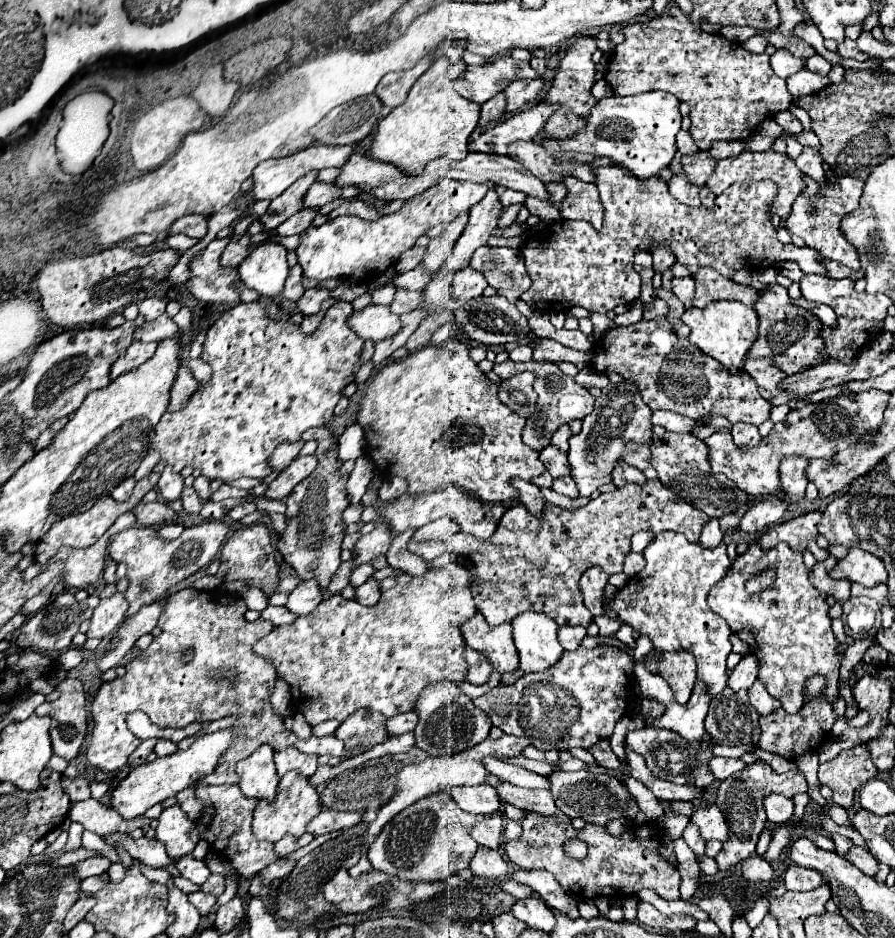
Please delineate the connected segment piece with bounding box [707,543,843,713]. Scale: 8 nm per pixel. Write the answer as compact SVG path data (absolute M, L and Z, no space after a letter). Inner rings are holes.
M779 543L769 551L759 545L749 545L747 553L735 557L733 571L729 571L729 575L721 579L707 597L709 607L729 623L731 631L741 641L749 645L749 653L759 661L757 679L789 713L797 713L801 709L801 689L809 675L819 673L829 679L829 701L837 695L843 653L837 651L839 643L831 631L829 605L825 599L827 595L811 583L811 571L807 571L801 553L793 551L787 543ZM771 567L775 569L773 585L749 595L745 583Z

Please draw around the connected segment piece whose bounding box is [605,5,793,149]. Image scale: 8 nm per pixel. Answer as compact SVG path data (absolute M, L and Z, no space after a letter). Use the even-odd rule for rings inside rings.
M669 5L663 15L645 23L629 23L623 33L625 41L615 47L605 73L613 93L637 95L661 89L689 103L689 131L701 149L709 149L715 141L749 139L763 119L789 109L793 101L785 79L773 73L767 53L755 55L719 33L705 33L685 19L679 5Z

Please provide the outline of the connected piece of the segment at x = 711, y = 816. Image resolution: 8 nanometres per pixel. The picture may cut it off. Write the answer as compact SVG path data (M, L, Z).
M703 805L699 807L691 821L699 827L701 831L701 837L705 841L709 839L717 839L717 841L723 841L727 839L727 823L725 823L725 817L721 815L721 811L717 809L717 805Z

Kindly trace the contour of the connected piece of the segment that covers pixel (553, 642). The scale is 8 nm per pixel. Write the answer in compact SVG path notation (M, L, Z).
M525 611L517 615L513 621L513 639L519 653L519 669L523 673L529 671L545 671L553 667L565 653L559 643L559 627L547 615Z

